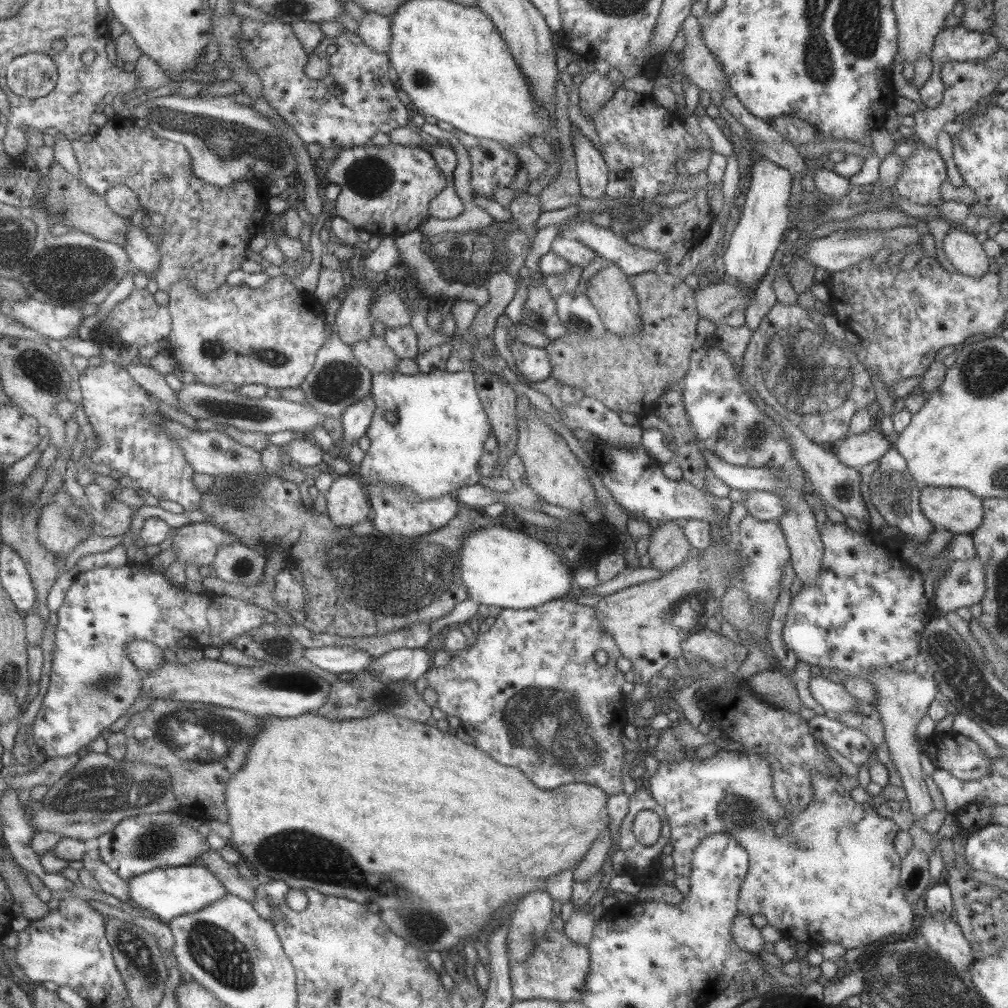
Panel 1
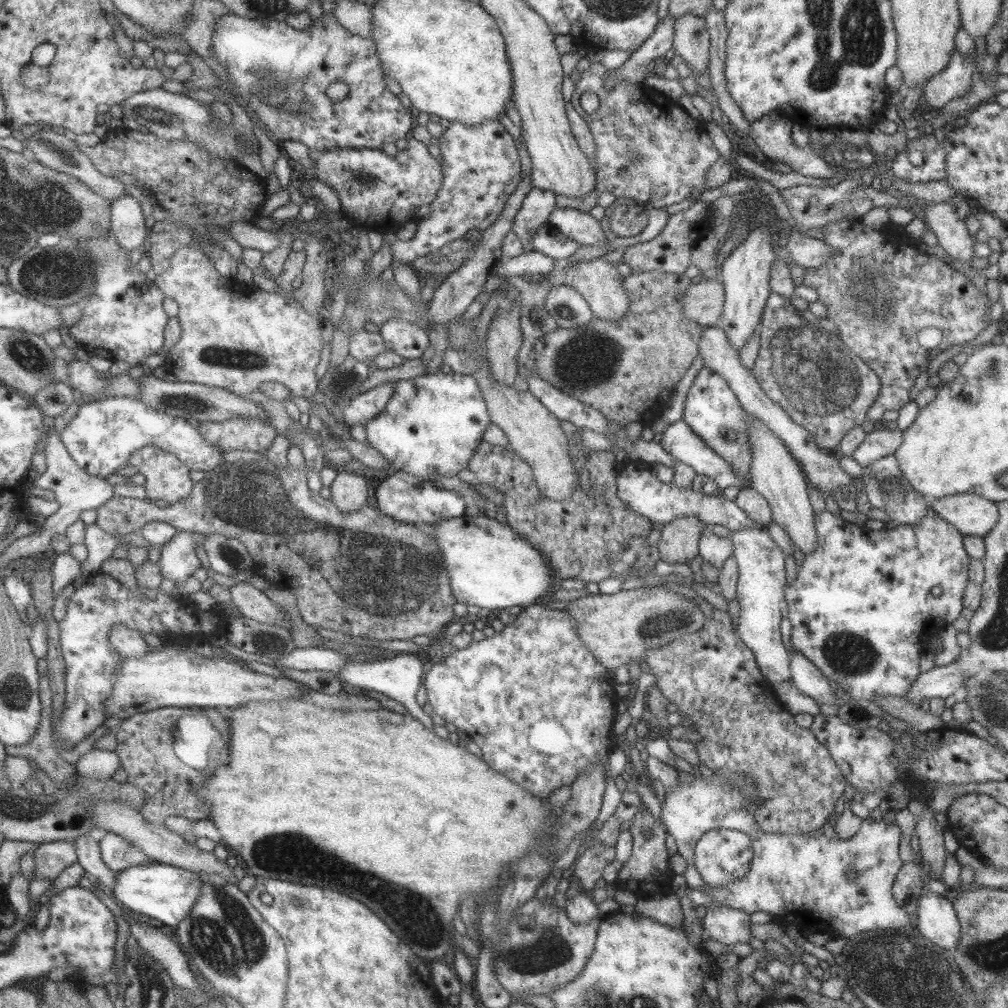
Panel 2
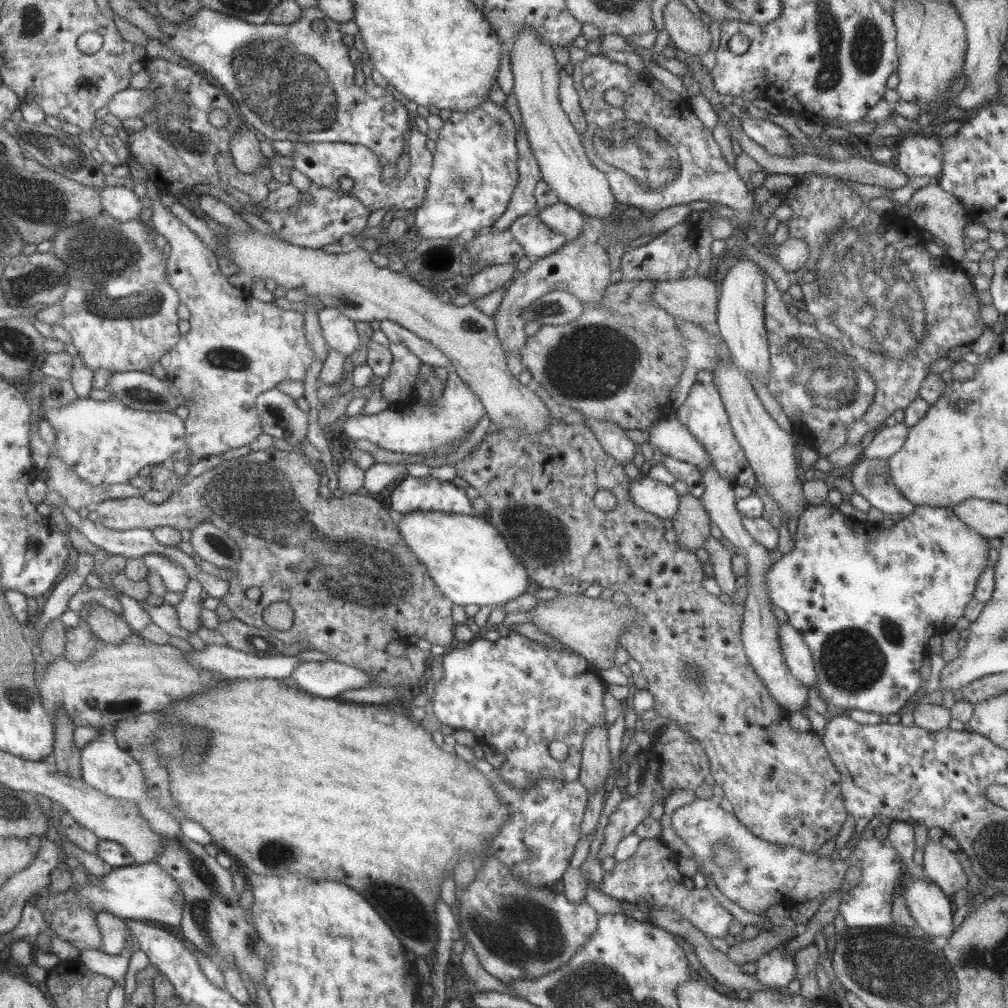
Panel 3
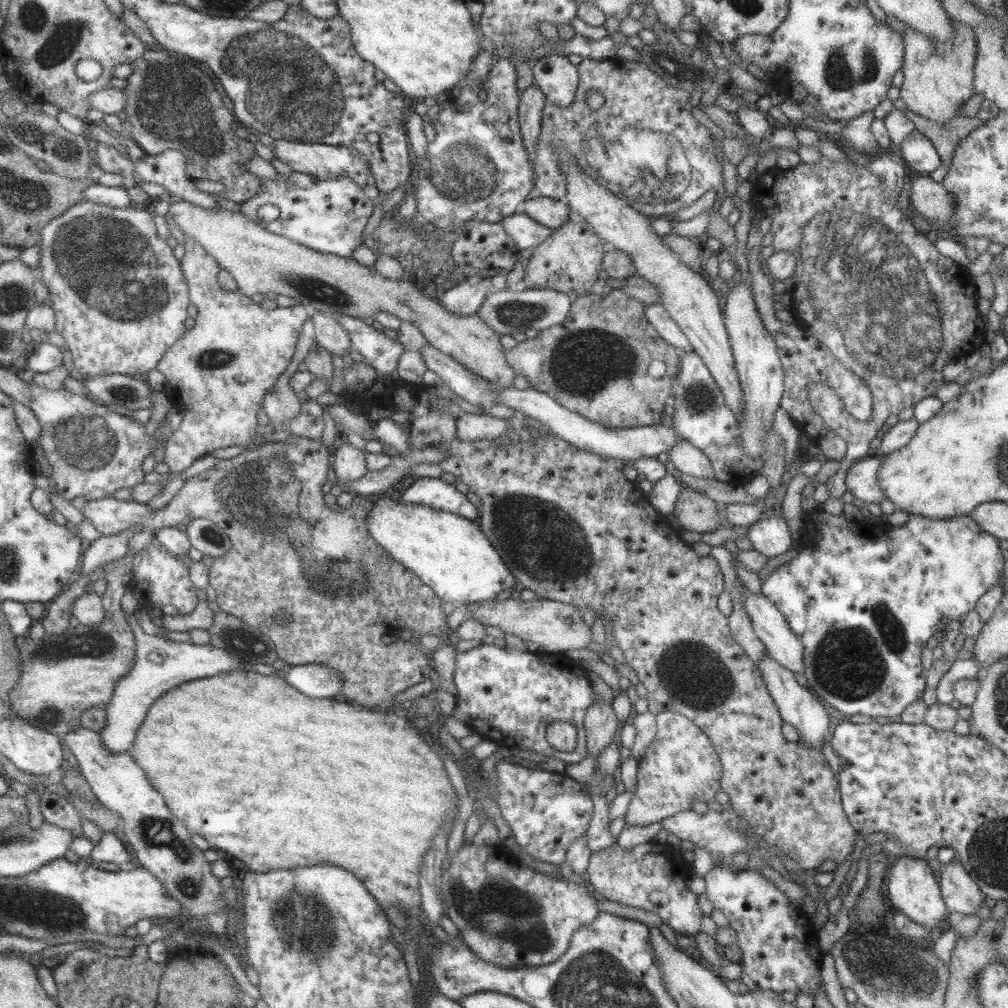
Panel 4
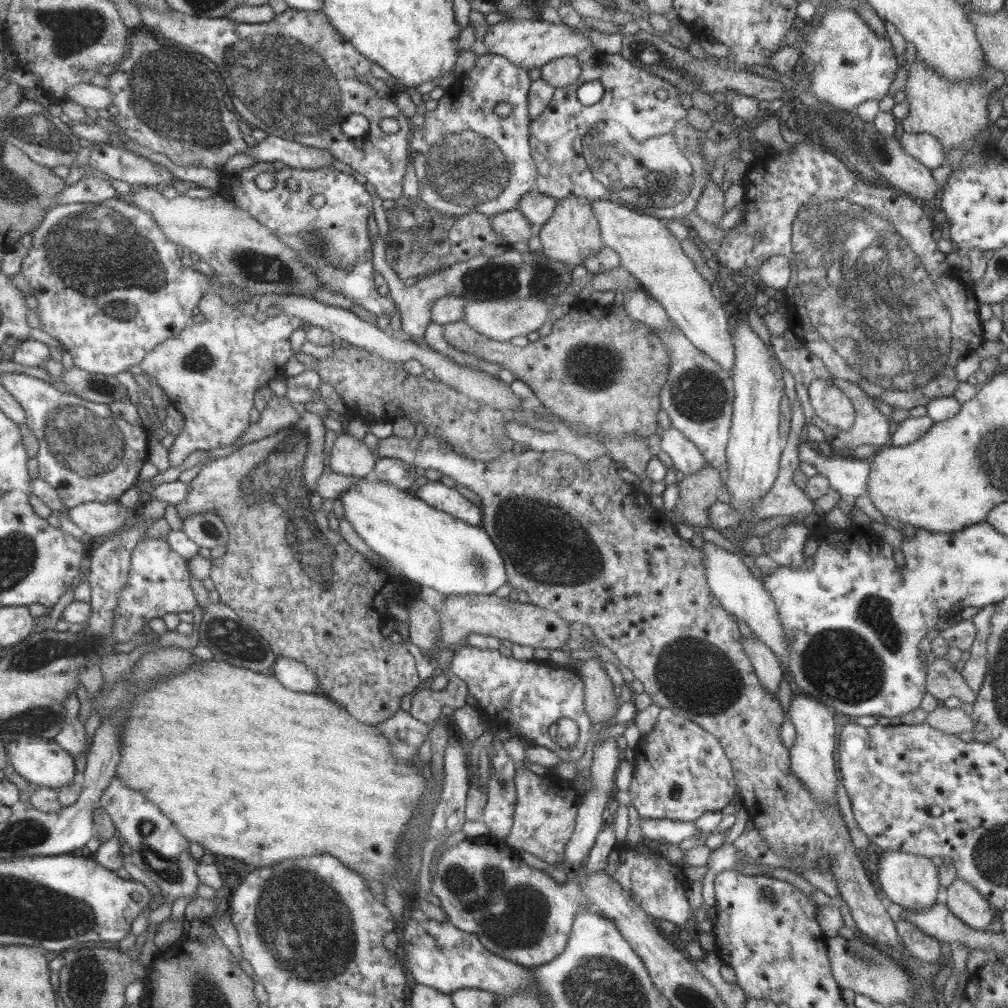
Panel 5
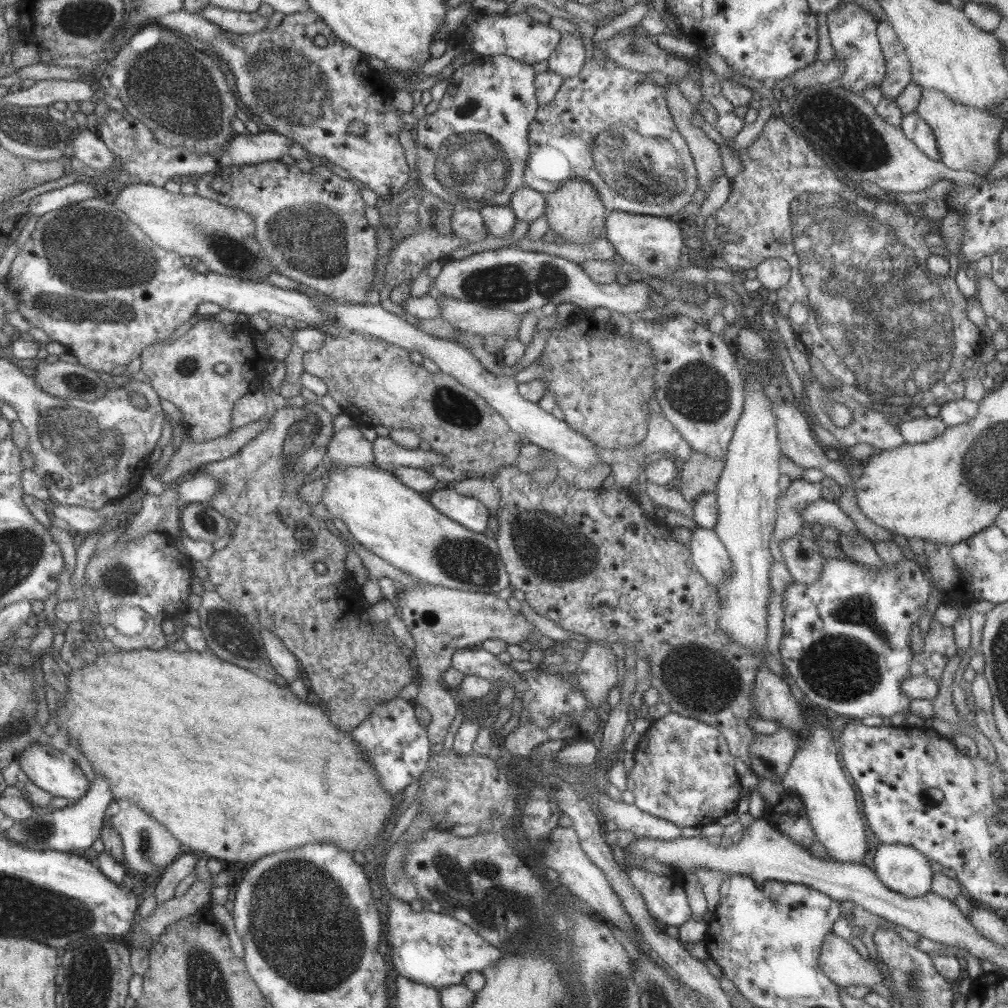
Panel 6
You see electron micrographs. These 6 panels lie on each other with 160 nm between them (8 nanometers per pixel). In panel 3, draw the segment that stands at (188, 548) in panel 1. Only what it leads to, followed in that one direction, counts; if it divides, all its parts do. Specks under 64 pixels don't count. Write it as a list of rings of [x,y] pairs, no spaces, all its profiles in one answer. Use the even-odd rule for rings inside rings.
[[[158,552],[144,554],[142,560],[147,570],[159,575],[168,596],[185,591],[189,576],[178,562],[171,561],[168,556]]]

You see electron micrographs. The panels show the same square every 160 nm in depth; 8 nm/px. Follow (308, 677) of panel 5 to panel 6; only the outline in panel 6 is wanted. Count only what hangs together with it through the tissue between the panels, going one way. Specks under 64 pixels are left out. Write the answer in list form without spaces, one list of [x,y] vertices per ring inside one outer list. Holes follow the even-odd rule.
[[[259,629],[259,634],[262,638],[262,648],[265,650],[270,666],[285,682],[293,682],[298,676],[304,677],[298,661],[285,649],[285,646],[273,633],[267,629]]]

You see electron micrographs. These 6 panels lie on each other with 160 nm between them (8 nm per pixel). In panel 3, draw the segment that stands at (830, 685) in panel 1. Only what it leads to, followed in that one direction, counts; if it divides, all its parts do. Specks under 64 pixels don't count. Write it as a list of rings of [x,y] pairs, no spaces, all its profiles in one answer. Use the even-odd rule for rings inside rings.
[[[777,622],[777,641],[787,669],[801,684],[808,688],[816,686],[816,675],[809,648],[801,635],[787,622]]]

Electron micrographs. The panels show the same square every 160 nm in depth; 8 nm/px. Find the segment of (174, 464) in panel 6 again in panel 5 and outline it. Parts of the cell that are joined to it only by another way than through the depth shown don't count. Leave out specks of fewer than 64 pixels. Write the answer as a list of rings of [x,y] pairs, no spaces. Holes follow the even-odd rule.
[[[271,395],[266,407],[260,413],[259,419],[251,424],[234,443],[247,444],[264,439],[286,426],[291,426],[292,422],[300,419],[300,414],[291,407],[291,403],[287,397]]]

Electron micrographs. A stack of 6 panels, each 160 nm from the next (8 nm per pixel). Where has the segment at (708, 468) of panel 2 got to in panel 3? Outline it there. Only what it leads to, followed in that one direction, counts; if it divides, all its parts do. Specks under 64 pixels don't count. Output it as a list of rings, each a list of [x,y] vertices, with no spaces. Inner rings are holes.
[[[675,413],[662,418],[647,431],[649,437],[645,442],[649,443],[652,450],[658,449],[661,454],[687,462],[700,471],[712,466],[704,448],[678,421]]]

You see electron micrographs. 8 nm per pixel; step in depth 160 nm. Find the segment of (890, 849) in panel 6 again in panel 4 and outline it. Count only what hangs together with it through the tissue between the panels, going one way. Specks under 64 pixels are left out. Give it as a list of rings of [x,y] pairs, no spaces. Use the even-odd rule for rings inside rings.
[[[902,856],[896,858],[887,876],[887,896],[892,910],[901,911],[909,920],[923,928],[934,928],[946,918],[947,910],[943,902],[938,880],[923,859]]]

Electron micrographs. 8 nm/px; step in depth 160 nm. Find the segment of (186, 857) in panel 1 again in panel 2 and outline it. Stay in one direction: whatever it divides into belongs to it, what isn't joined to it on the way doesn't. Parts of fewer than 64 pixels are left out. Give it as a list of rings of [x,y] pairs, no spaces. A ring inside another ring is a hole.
[[[114,832],[98,834],[100,857],[105,867],[117,874],[133,866],[150,864],[153,860],[146,857],[137,846]]]

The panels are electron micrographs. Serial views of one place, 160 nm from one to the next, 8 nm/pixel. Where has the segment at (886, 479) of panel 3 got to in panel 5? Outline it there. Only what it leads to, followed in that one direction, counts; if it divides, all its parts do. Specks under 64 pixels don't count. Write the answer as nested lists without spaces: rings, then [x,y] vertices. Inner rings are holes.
[[[809,440],[798,444],[800,462],[812,464],[827,477],[830,488],[837,490],[841,498],[853,499],[867,492],[870,460],[852,458],[850,454],[821,456]]]

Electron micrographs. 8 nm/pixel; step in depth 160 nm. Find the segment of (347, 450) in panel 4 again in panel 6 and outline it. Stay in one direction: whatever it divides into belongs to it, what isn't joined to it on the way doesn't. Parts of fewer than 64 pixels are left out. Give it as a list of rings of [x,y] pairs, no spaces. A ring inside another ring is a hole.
[[[357,425],[335,431],[326,446],[325,456],[332,466],[374,465],[372,442],[362,437]]]

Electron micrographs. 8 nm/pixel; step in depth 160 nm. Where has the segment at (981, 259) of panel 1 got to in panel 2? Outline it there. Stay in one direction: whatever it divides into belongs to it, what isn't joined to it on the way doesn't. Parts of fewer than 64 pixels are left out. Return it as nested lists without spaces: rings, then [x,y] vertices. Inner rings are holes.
[[[959,195],[948,202],[928,203],[924,212],[926,228],[935,234],[937,244],[960,266],[965,266],[974,257],[975,240],[965,226],[969,214],[967,203]]]

